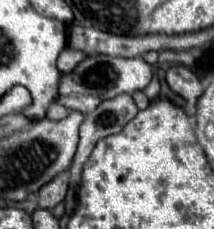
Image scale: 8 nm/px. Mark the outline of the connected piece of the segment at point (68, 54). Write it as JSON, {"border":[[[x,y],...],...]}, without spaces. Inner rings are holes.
{"border":[[[64,49],[58,57],[58,69],[60,73],[70,73],[70,69],[74,69],[74,65],[78,65],[78,61],[84,61],[88,55],[76,49]]]}

